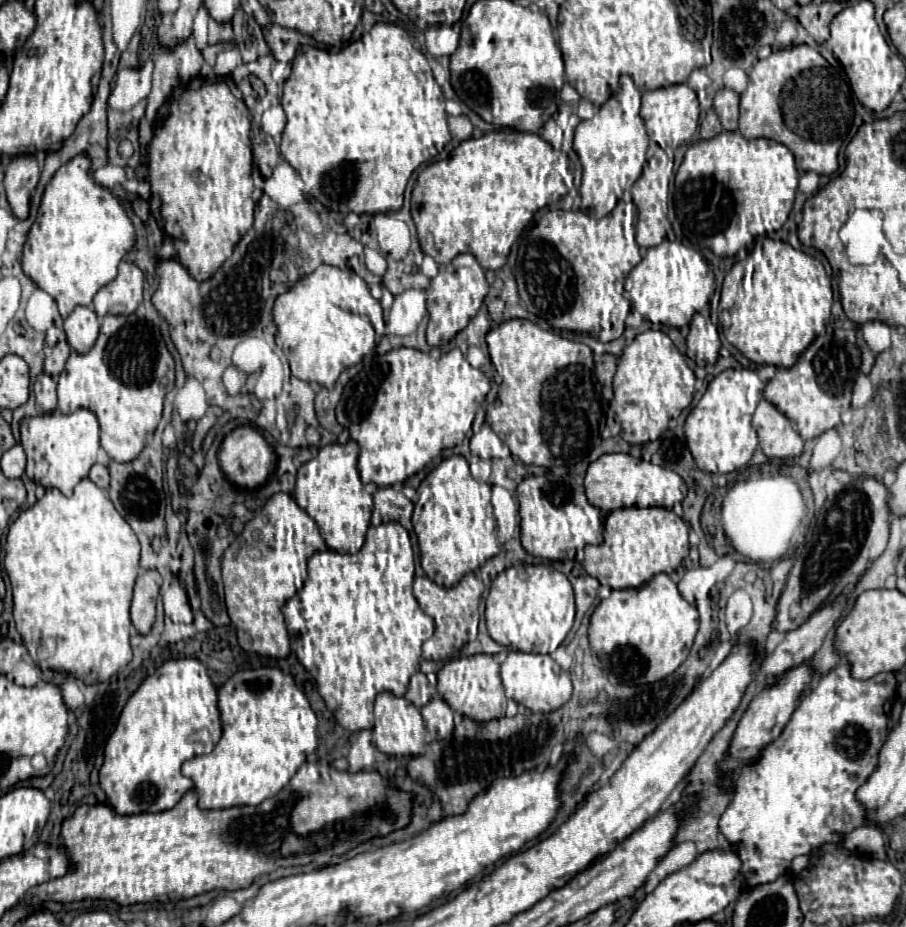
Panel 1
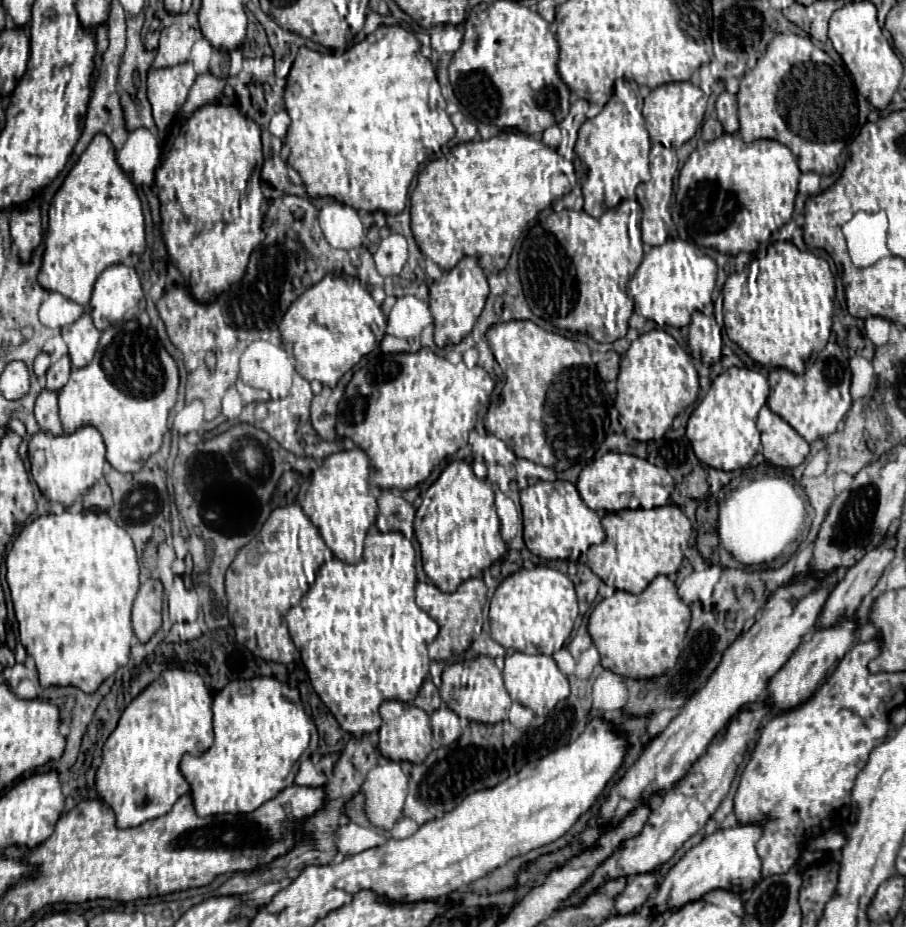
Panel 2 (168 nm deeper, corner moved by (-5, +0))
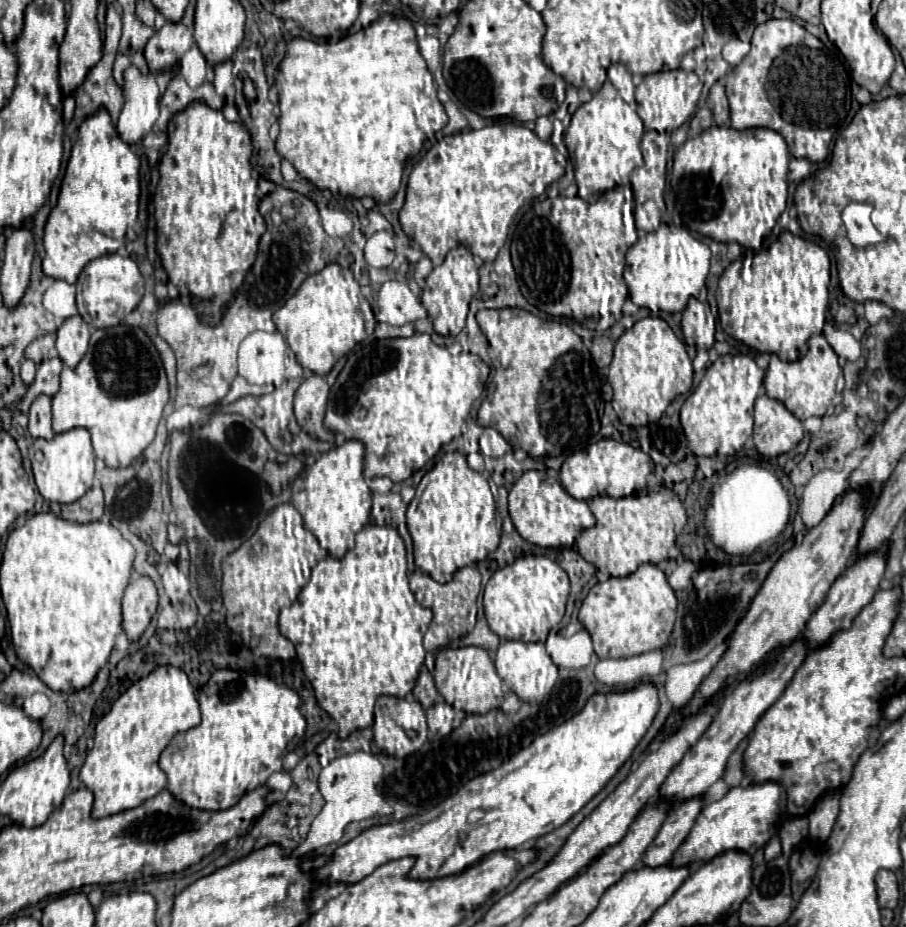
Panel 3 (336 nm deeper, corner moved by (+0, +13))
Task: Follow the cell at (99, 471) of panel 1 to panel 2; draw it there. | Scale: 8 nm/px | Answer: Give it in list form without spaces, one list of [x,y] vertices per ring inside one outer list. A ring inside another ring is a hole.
[[[96,482],[86,494],[84,494],[84,500],[82,500],[82,506],[100,506],[100,508],[110,508],[110,502],[112,502],[112,492],[110,492],[110,486],[106,482]]]

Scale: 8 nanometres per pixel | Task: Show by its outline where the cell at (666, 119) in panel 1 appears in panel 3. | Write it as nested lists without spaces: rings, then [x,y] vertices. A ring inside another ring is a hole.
[[[683,69],[675,71],[659,71],[643,77],[641,85],[635,89],[637,113],[645,125],[645,129],[655,129],[659,133],[671,133],[689,121],[697,109],[697,101],[701,95],[701,81],[695,73],[687,73]]]

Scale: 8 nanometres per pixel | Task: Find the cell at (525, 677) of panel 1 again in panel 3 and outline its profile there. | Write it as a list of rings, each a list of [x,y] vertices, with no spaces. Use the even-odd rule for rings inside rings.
[[[501,641],[495,657],[495,667],[503,683],[525,703],[539,703],[557,681],[557,665],[553,665],[543,643]]]

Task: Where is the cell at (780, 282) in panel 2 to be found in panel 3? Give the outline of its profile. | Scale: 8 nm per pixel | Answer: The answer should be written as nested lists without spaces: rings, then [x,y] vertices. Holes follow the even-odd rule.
[[[785,231],[769,249],[758,252],[747,249],[723,271],[719,277],[719,289],[715,293],[719,323],[725,333],[757,349],[759,353],[775,353],[783,361],[797,361],[807,353],[809,337],[823,331],[828,312],[829,284],[830,259],[825,249]]]

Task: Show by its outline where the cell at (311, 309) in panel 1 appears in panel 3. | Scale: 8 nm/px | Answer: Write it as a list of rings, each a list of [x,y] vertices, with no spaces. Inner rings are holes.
[[[333,263],[323,271],[307,277],[293,297],[273,313],[277,331],[285,335],[297,361],[311,369],[315,375],[325,375],[345,353],[349,353],[359,341],[371,336],[376,320],[368,300],[363,299],[359,283],[349,269]]]

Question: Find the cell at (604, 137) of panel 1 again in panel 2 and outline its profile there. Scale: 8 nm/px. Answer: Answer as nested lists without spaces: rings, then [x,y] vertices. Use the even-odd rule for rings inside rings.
[[[626,78],[617,79],[610,102],[596,118],[586,120],[578,132],[578,142],[574,150],[584,164],[584,210],[594,218],[600,218],[606,208],[610,210],[626,198],[634,198],[636,186],[640,182],[650,180],[650,137],[643,119],[642,107],[643,98],[638,84]]]

